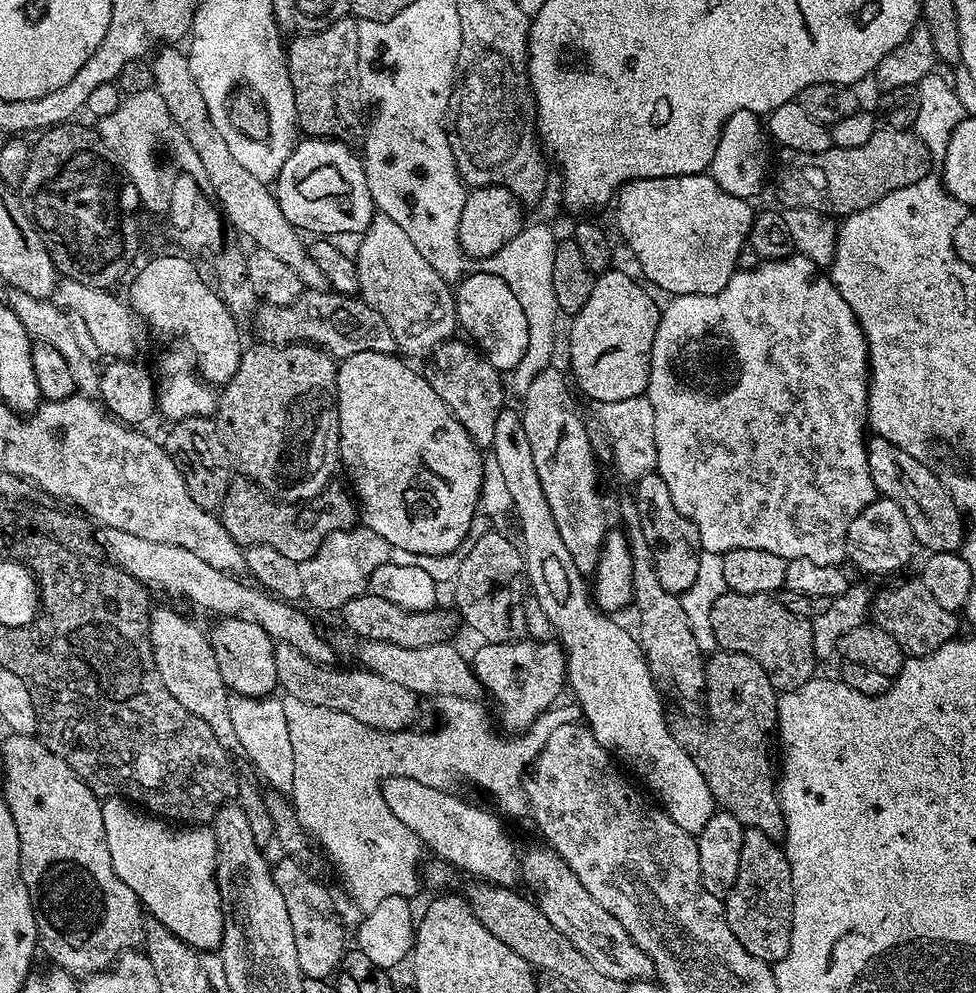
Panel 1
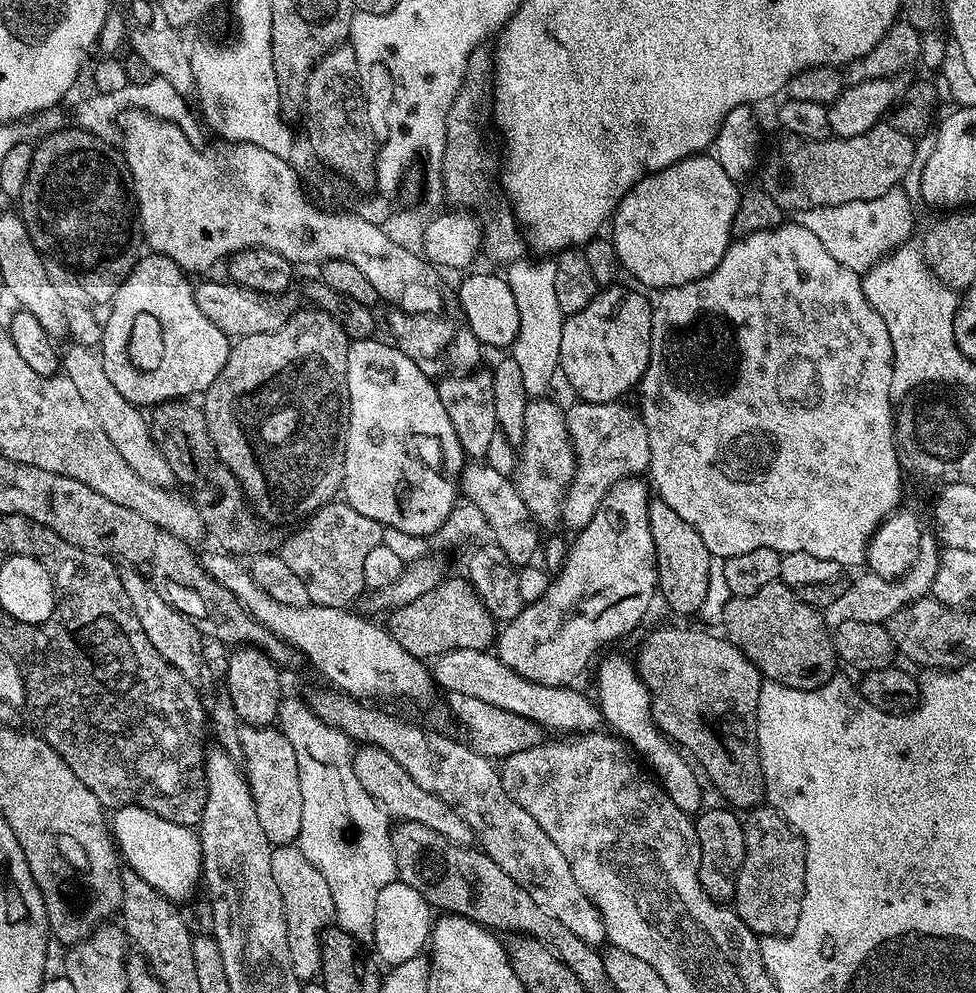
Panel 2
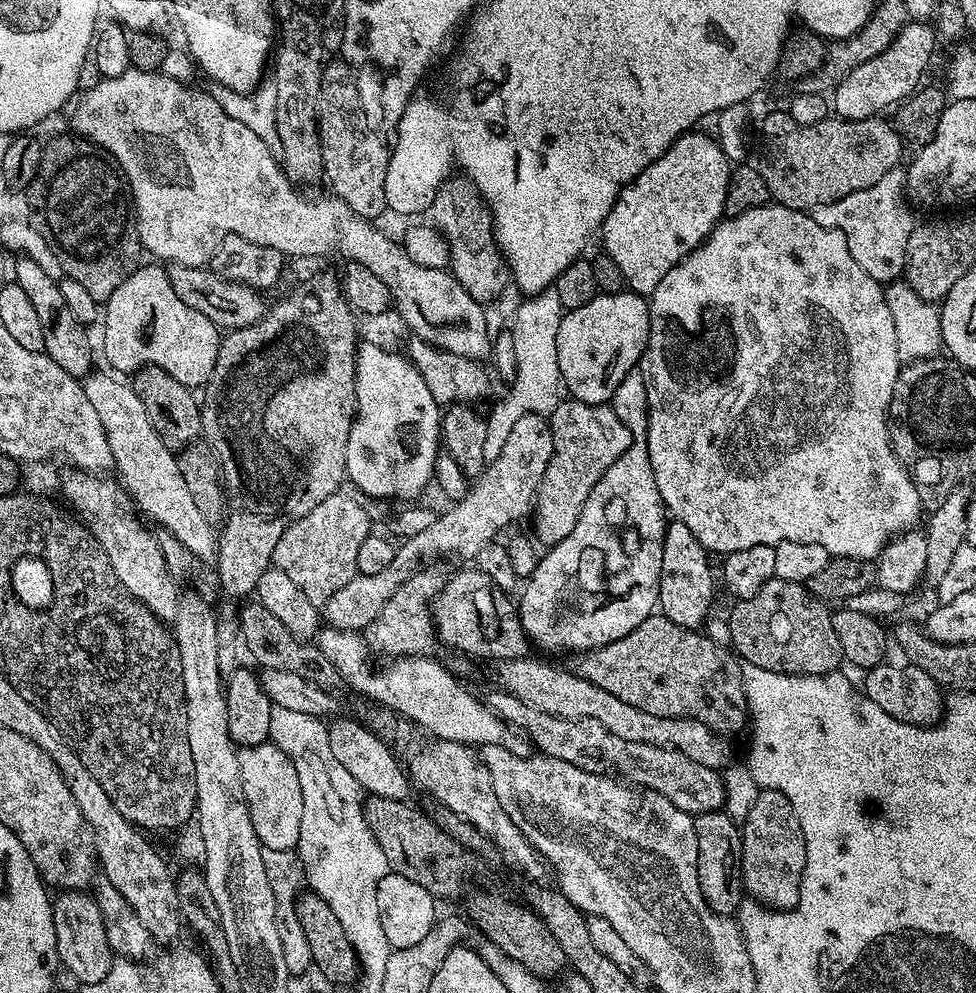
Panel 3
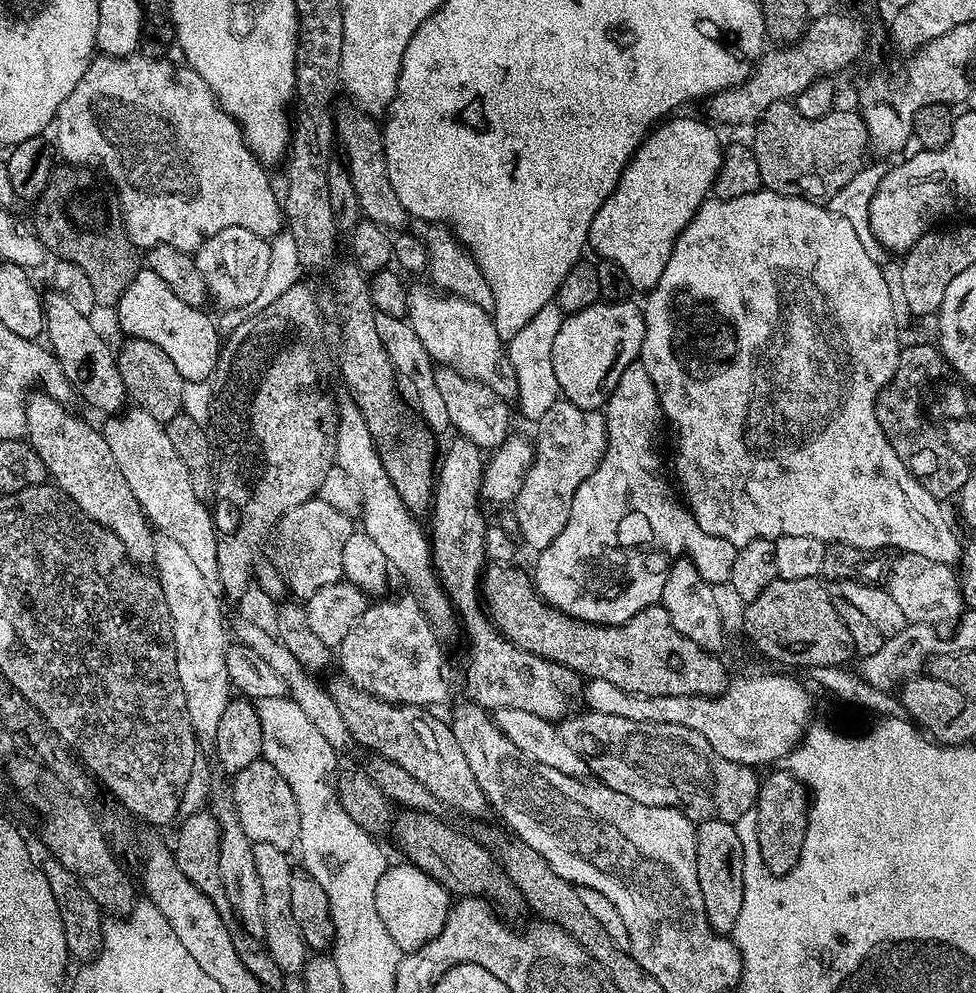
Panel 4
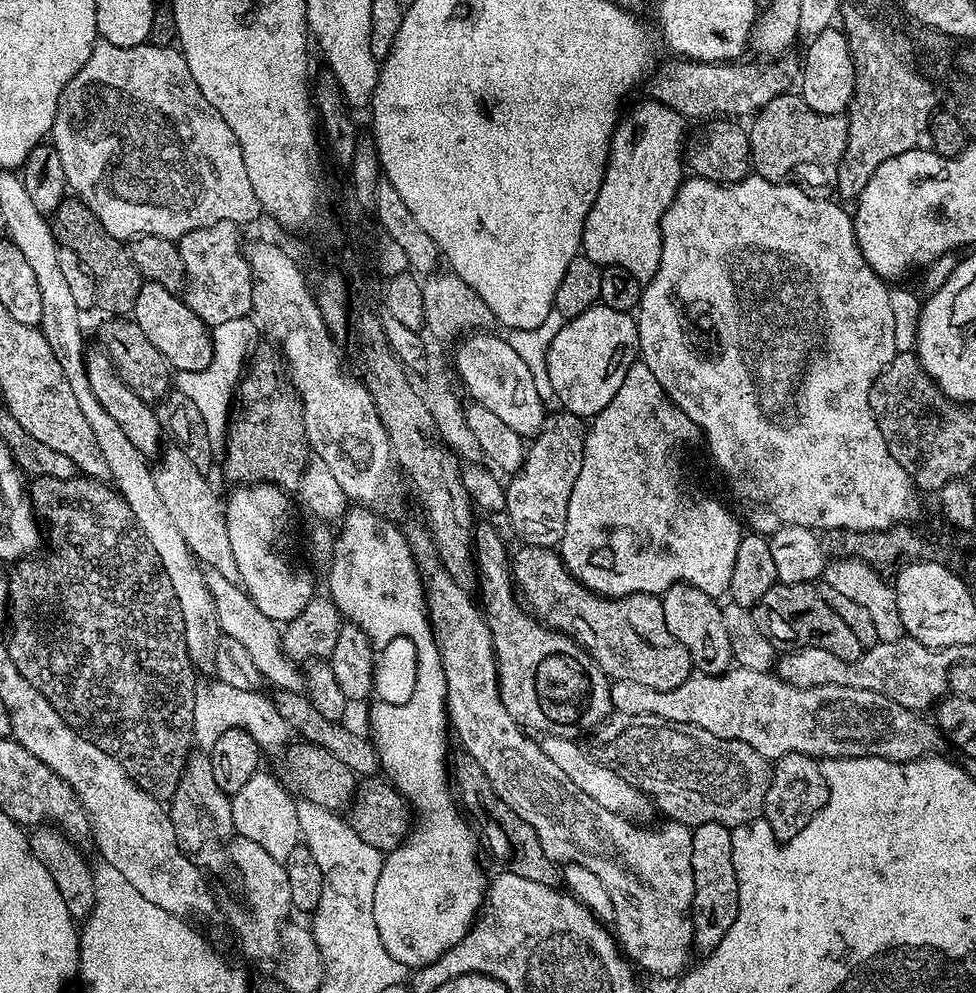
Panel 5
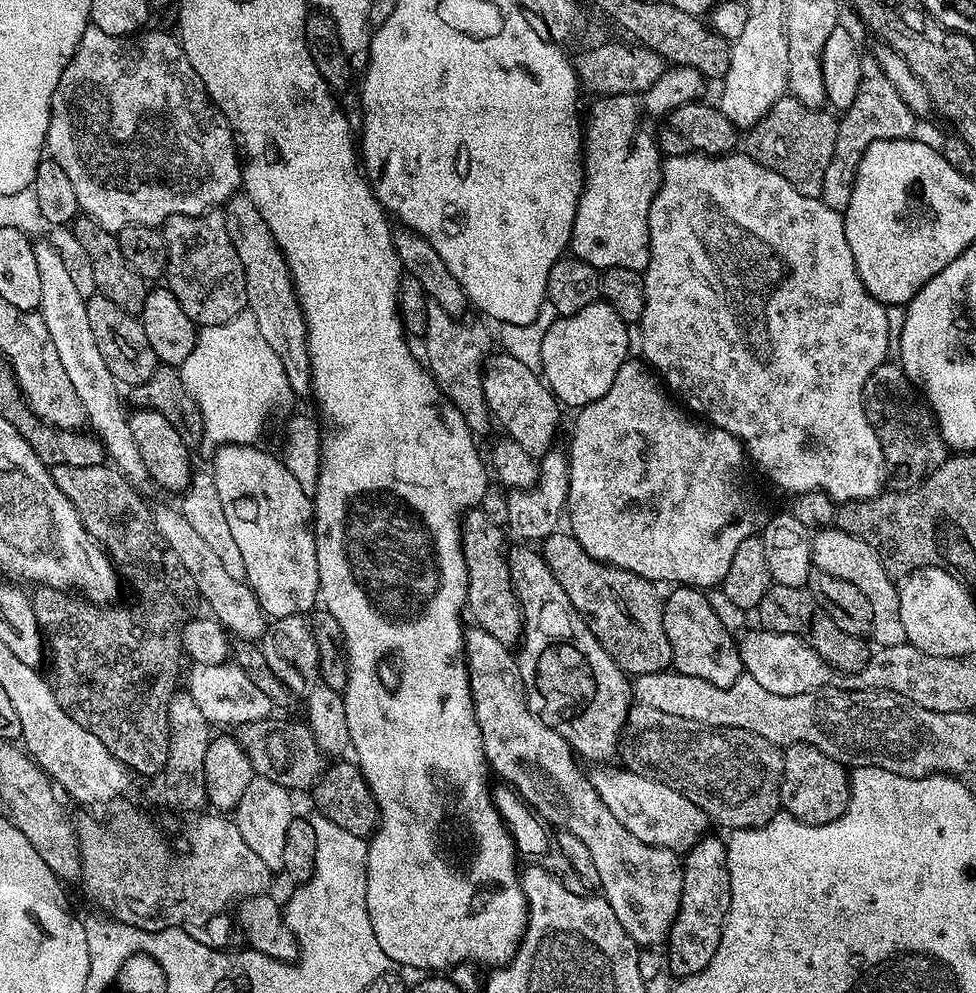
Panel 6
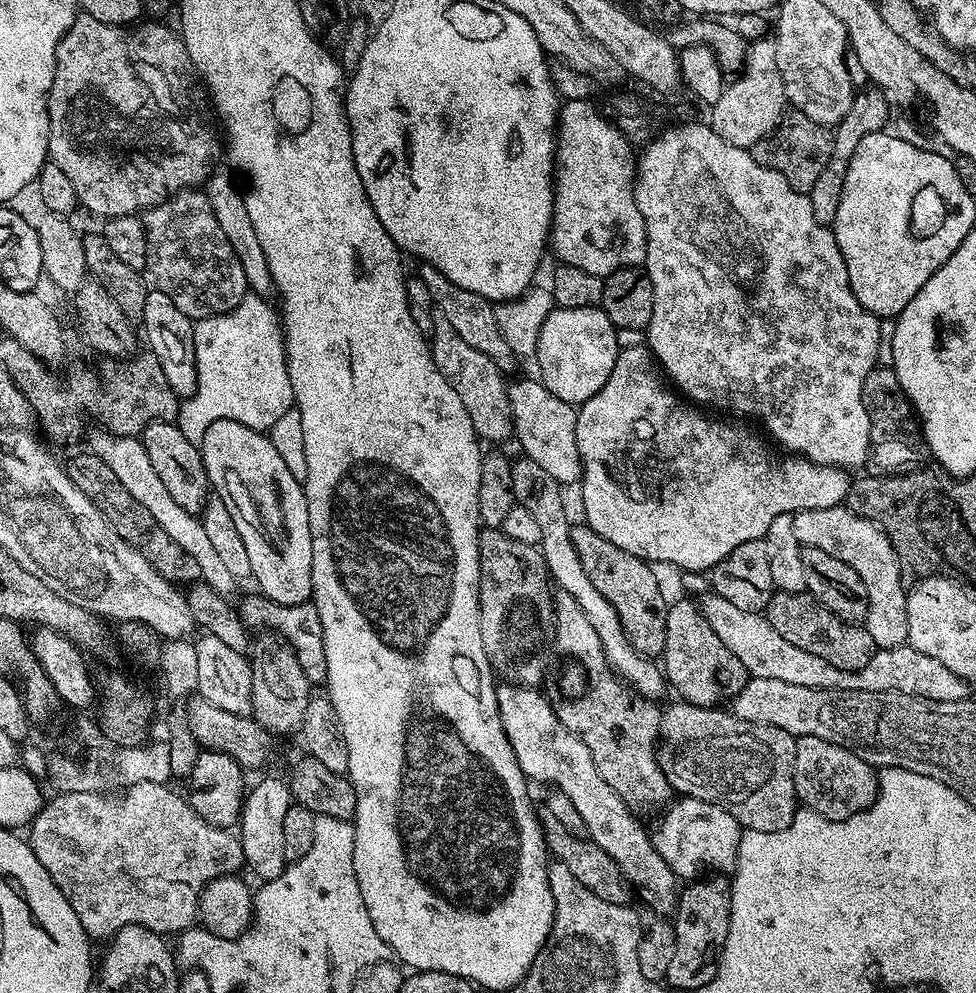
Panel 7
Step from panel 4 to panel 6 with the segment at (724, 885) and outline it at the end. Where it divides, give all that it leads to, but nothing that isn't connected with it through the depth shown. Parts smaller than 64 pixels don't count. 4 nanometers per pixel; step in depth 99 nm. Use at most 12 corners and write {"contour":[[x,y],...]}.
{"contour":[[705,834],[683,857],[668,931],[673,977],[714,958],[730,910],[727,843]]}

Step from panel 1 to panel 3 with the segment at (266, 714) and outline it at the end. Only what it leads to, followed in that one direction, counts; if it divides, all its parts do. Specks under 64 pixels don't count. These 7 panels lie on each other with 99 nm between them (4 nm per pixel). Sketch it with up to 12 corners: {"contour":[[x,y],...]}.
{"contour":[[271,742],[240,748],[250,822],[265,848],[302,834],[302,785]]}

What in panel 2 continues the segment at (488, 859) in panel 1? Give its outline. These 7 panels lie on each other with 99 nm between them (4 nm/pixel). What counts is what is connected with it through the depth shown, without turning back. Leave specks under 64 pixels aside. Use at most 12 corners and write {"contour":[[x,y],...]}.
{"contour":[[357,747],[362,790],[397,821],[422,822],[455,844],[470,826],[422,790],[386,750]]}

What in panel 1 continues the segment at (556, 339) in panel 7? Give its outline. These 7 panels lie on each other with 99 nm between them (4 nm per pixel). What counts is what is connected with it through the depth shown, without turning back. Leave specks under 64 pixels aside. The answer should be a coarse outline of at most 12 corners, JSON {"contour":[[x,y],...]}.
{"contour":[[597,275],[571,317],[571,379],[600,406],[647,393],[661,305]]}

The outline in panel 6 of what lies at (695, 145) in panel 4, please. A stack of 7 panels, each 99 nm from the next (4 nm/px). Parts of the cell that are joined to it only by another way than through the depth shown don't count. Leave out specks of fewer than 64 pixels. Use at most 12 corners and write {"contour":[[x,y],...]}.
{"contour":[[665,69],[643,94],[593,99],[571,255],[648,267],[659,121],[706,77]]}

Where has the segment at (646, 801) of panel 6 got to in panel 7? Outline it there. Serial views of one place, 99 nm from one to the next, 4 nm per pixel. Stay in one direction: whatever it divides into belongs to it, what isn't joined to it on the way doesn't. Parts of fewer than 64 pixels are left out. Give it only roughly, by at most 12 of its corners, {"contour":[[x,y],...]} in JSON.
{"contour":[[679,797],[652,845],[677,878],[735,869],[744,831],[729,811]]}

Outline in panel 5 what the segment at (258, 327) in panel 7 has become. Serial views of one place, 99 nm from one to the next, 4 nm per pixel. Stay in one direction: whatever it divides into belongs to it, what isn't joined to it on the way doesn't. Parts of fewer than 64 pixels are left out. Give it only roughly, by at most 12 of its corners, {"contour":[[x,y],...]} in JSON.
{"contour":[[243,316],[211,329],[210,366],[176,372],[175,391],[198,405],[223,449],[258,324]]}

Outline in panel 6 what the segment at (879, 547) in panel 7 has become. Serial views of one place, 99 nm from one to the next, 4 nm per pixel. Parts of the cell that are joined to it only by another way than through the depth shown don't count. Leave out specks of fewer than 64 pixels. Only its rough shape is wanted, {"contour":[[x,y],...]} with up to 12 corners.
{"contour":[[824,526],[812,567],[846,578],[874,610],[871,643],[905,643],[900,589],[863,538]]}

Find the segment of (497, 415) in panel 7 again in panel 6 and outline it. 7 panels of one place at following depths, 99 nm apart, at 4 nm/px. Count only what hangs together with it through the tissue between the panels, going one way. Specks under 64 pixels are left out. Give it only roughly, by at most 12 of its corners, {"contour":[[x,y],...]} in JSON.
{"contour":[[429,303],[428,371],[473,434],[494,428],[482,390],[494,344]]}

